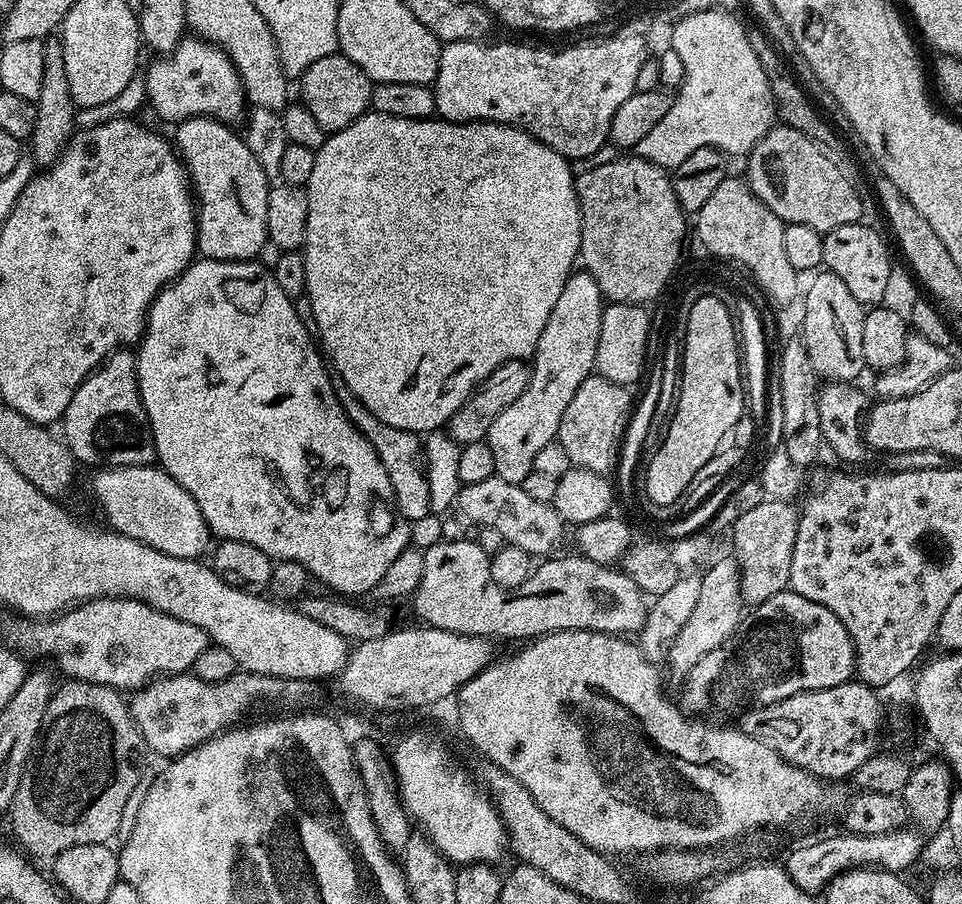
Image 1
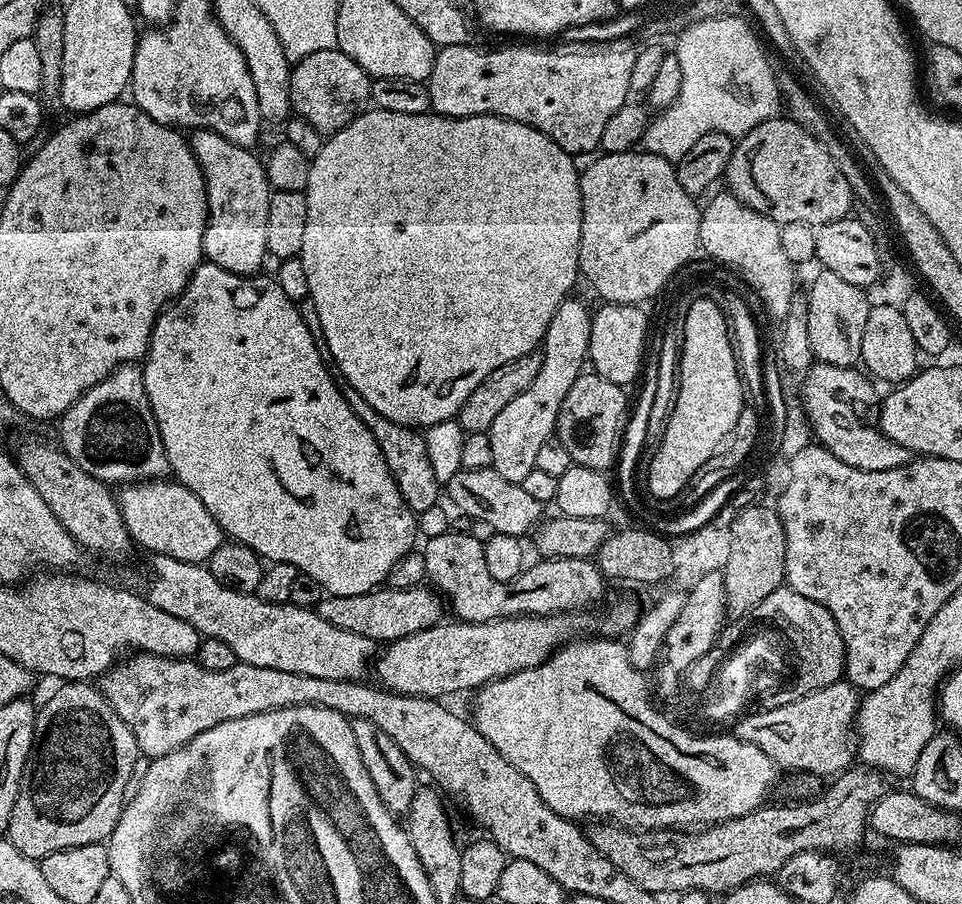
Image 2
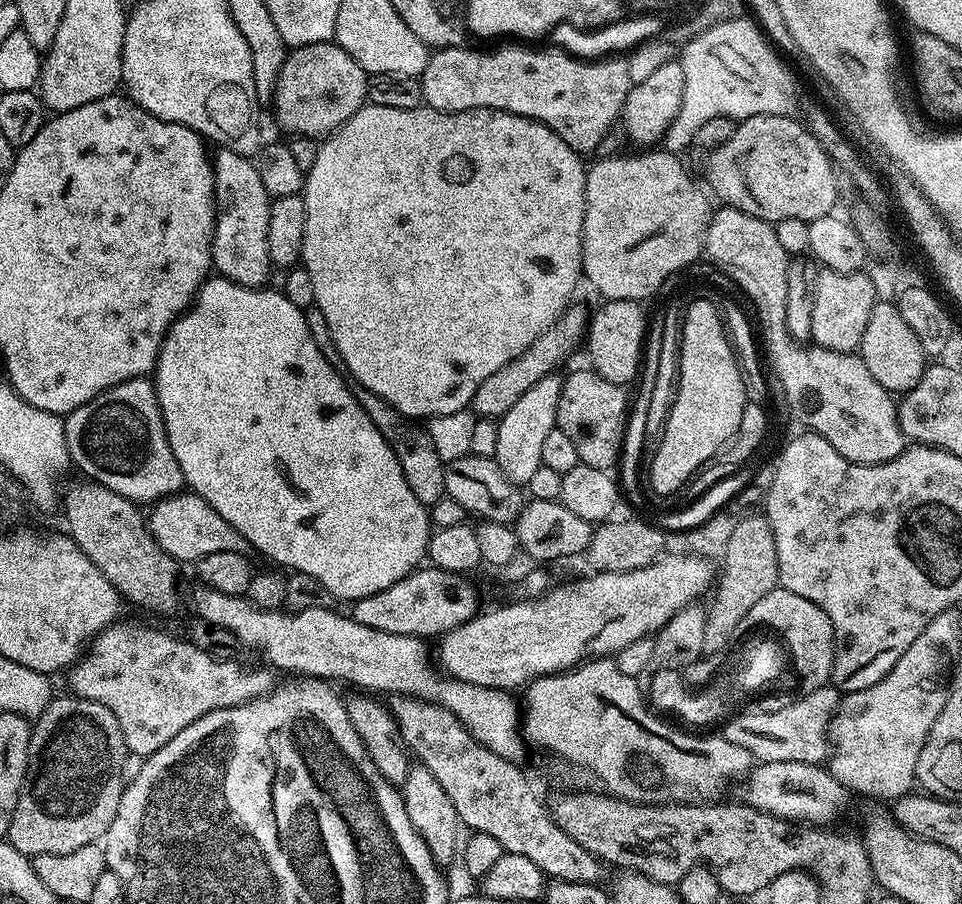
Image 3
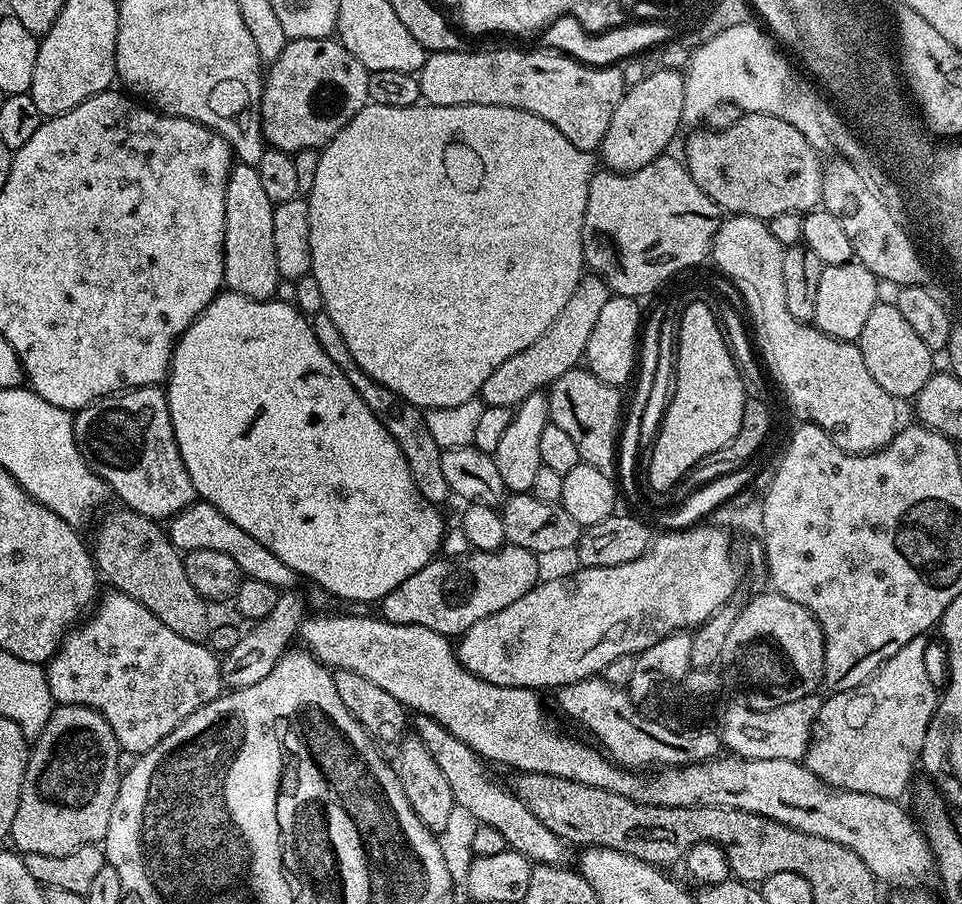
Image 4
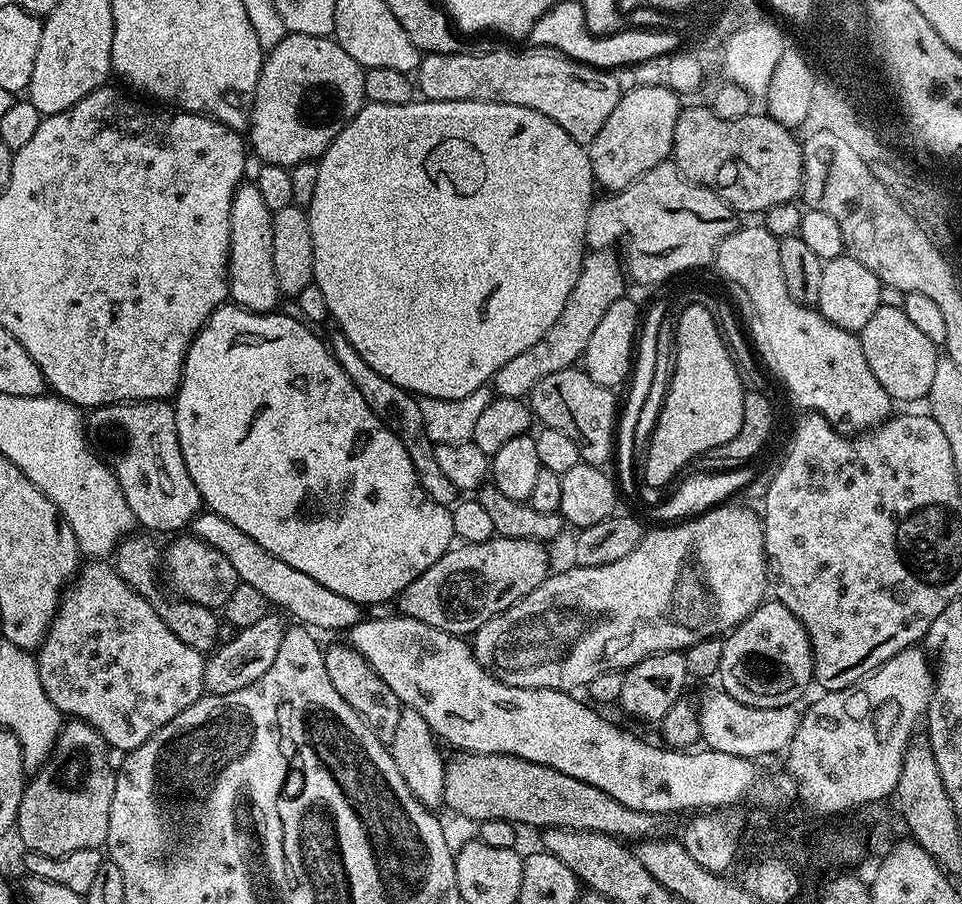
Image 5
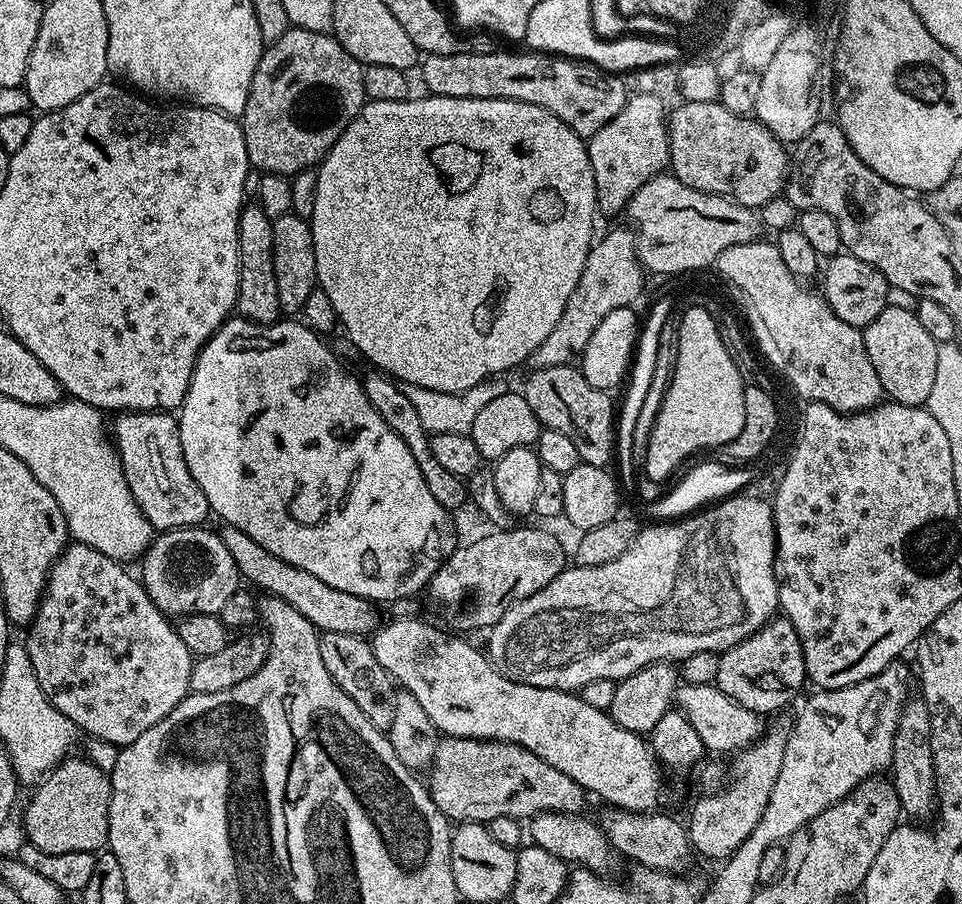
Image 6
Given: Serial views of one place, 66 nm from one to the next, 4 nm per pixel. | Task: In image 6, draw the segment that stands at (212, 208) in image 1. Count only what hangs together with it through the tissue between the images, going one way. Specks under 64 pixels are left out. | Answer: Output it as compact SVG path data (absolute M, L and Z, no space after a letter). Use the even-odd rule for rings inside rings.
M245 203L238 218L238 298L236 312L255 324L275 324L281 319L282 309L278 302L278 281L274 279L274 234L272 220L260 209L259 203Z

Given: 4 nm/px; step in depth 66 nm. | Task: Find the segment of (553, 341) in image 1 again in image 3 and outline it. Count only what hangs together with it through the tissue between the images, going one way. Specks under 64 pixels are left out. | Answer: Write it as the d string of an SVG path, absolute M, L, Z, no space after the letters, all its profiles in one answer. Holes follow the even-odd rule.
M553 374L542 378L506 414L498 420L498 450L495 454L495 462L506 474L506 478L511 480L513 485L526 486L530 482L534 470L542 464L542 446L546 443L546 434L556 427L556 411L558 410L558 394L562 392L563 379L559 375Z

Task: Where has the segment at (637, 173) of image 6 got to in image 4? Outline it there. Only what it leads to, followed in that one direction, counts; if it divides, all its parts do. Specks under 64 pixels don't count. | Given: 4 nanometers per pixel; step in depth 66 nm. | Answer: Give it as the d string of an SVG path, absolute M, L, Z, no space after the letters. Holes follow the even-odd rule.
M666 70L648 75L629 87L618 102L610 129L600 145L603 164L609 171L633 172L663 155L681 127L684 110L685 77L681 71Z

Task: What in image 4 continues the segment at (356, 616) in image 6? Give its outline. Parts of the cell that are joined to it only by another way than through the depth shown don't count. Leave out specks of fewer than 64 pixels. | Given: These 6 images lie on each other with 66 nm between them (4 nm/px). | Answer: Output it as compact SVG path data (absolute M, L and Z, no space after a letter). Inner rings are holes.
M194 502L189 508L184 508L176 516L173 516L167 525L168 537L172 539L175 548L181 553L187 554L194 550L218 550L218 554L230 554L234 562L238 562L238 570L245 577L257 579L259 582L266 582L267 585L279 590L292 590L297 587L298 577L278 554L270 554L258 538L253 538L251 534L246 534L242 526L234 526L226 514L222 514L214 506L203 502Z

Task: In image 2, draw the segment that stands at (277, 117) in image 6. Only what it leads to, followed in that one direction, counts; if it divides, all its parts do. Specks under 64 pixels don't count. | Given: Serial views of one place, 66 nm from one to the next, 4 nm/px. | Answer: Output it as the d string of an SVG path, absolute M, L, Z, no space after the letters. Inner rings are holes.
M337 47L318 50L318 54L310 54L295 61L291 65L288 86L291 111L304 120L289 119L283 125L285 128L282 136L309 158L316 156L318 150L322 150L325 137L320 136L320 132L331 134L346 127L370 100L368 73Z

